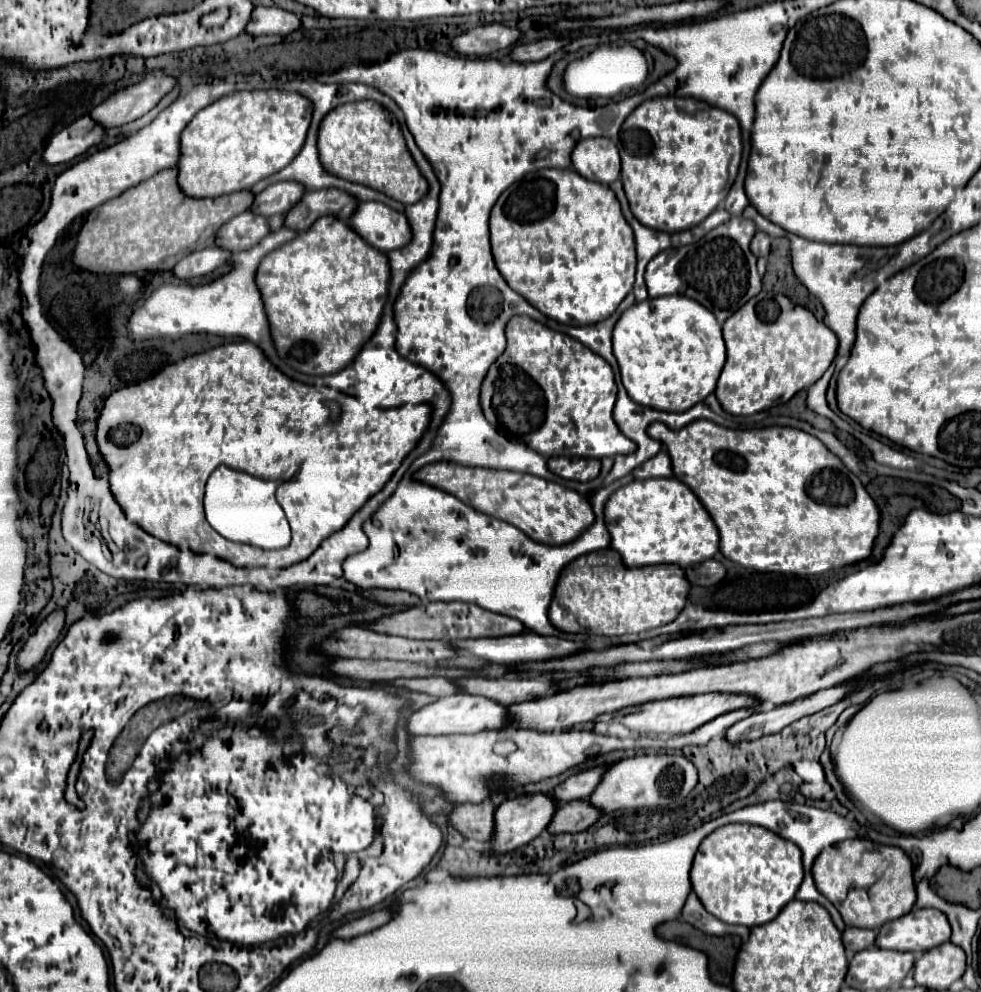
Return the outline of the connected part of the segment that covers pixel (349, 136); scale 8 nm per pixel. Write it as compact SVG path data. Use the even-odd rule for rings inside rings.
M355 101L327 113L319 127L319 159L331 175L363 183L403 205L421 201L429 191L427 179L415 165L403 141L399 121L395 121L395 115L377 101Z

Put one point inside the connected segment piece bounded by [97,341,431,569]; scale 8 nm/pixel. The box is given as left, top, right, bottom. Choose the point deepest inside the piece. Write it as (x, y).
(162, 438)

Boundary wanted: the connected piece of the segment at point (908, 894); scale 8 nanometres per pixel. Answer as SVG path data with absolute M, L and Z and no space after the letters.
M847 839L837 845L827 847L813 865L813 879L817 889L837 907L843 921L853 927L879 929L883 923L903 917L915 905L915 883L913 883L913 863L909 855L899 847L889 847L881 843L873 843L869 839Z

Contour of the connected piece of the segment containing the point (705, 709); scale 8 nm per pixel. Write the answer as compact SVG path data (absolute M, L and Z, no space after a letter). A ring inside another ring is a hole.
M705 693L705 695L687 695L687 697L671 697L671 699L661 699L661 701L649 701L633 707L623 707L615 713L601 715L597 721L607 721L607 723L623 723L629 729L641 731L641 733L667 733L667 735L677 735L677 733L689 733L695 731L699 725L705 725L707 721L713 721L721 713L729 713L735 709L747 709L751 705L759 705L761 701L757 697L749 695L735 695L735 693Z

